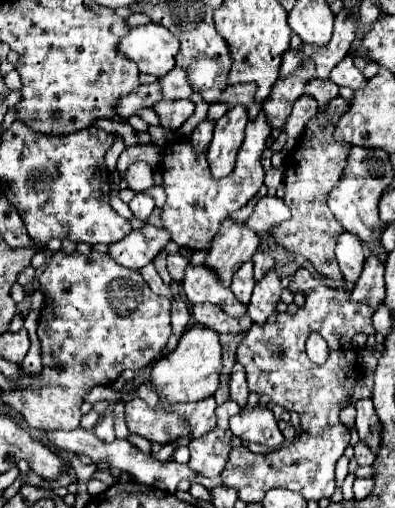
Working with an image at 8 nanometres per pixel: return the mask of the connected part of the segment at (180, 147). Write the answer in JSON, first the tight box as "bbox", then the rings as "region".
{"bbox":[162,113,272,251],"region":[[[266,113],[248,123],[246,139],[236,157],[236,169],[224,177],[222,181],[214,181],[210,167],[204,159],[196,159],[190,143],[172,143],[164,149],[162,157],[162,175],[164,175],[164,191],[166,203],[162,207],[162,225],[168,229],[170,239],[180,247],[190,247],[192,251],[208,249],[214,235],[218,233],[218,225],[236,209],[244,207],[262,187],[264,169],[260,165],[262,151],[266,149],[266,139],[272,135],[272,127],[266,119]]]}

